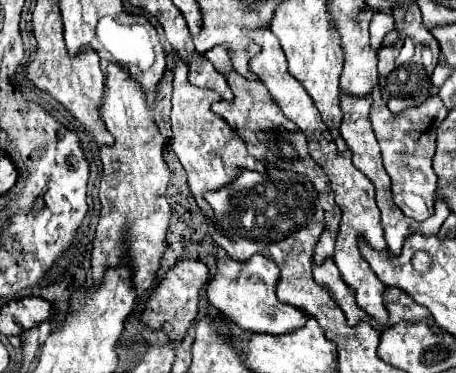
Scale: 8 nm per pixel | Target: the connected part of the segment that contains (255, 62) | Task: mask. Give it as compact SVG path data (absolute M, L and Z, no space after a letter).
M269 29L247 31L246 35L251 41L261 47L261 53L257 53L249 61L251 71L261 77L261 81L269 89L271 97L279 103L283 115L289 117L303 131L303 135L307 137L307 143L309 143L309 155L327 173L327 177L331 181L331 189L335 193L335 201L337 201L337 205L339 205L339 209L343 213L339 235L337 235L337 245L335 245L335 265L339 267L341 279L347 283L347 287L353 289L355 301L357 301L359 309L363 309L369 315L369 319L383 329L389 323L389 313L387 313L387 307L383 303L385 285L371 271L369 263L363 259L363 255L359 251L359 243L361 241L367 243L371 249L377 249L377 251L387 249L385 237L383 237L383 229L381 229L381 223L379 223L379 209L375 205L373 183L351 163L351 151L345 151L343 155L337 153L335 141L333 141L327 125L321 121L321 115L319 115L317 107L313 105L311 97L301 87L301 83L295 77L289 75L285 53L283 53L277 37Z

